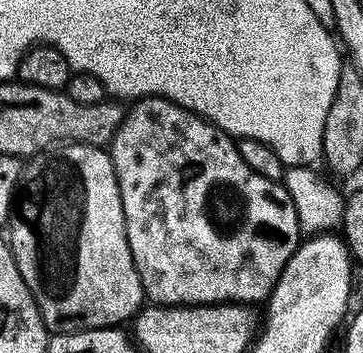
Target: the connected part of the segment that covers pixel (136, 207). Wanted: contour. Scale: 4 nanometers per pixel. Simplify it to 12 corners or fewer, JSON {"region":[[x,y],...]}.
{"region":[[164,96],[109,145],[155,306],[255,302],[301,243],[284,183]]}

